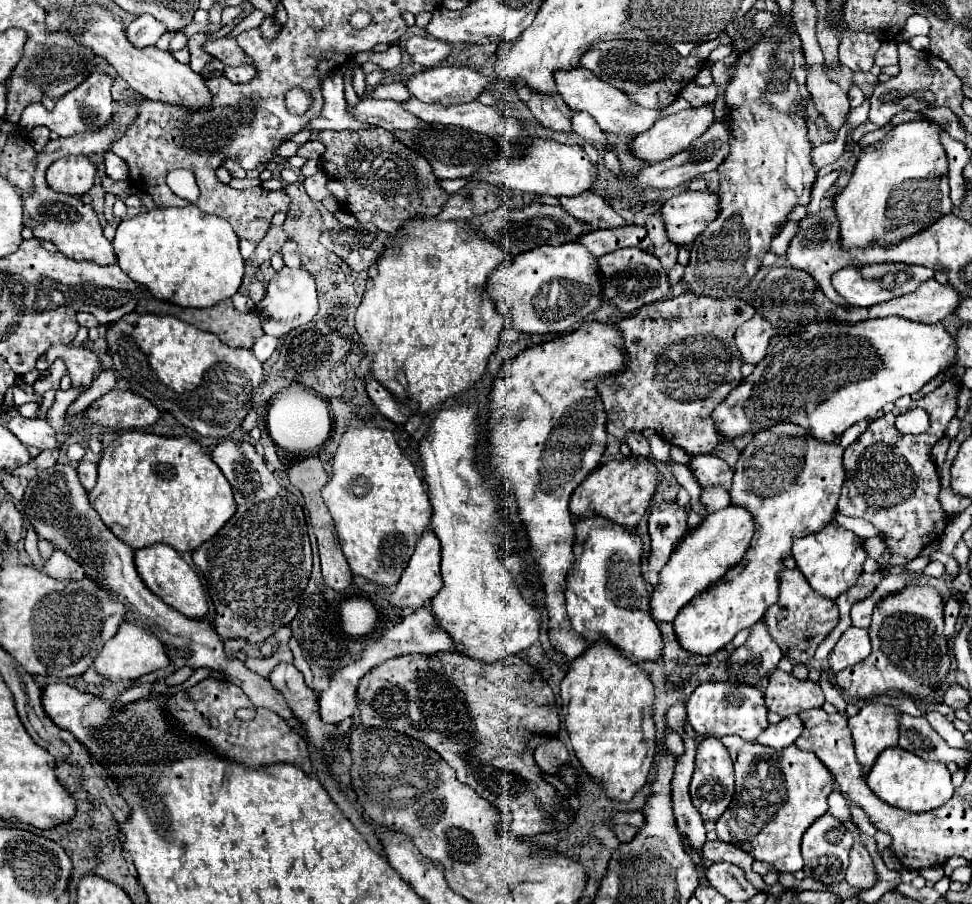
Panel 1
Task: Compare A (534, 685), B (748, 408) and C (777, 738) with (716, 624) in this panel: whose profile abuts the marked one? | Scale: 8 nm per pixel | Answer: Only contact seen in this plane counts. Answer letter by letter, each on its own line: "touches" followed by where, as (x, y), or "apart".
A: apart
B: touches (800, 427)
C: apart

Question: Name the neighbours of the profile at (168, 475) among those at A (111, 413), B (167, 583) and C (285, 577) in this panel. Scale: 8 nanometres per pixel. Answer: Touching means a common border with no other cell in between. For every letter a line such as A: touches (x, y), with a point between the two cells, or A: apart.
A: touches (131, 429)
B: touches (162, 543)
C: touches (233, 498)

